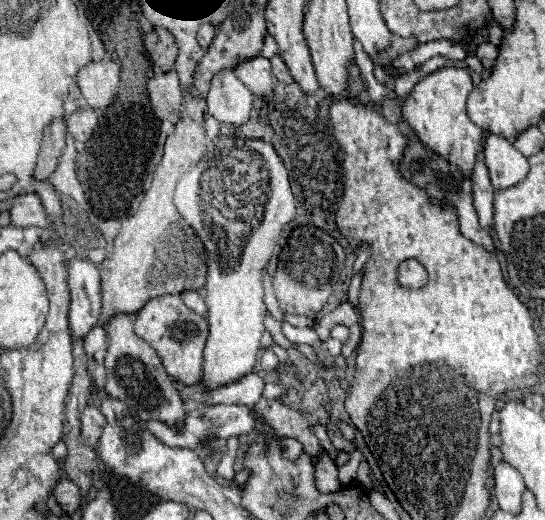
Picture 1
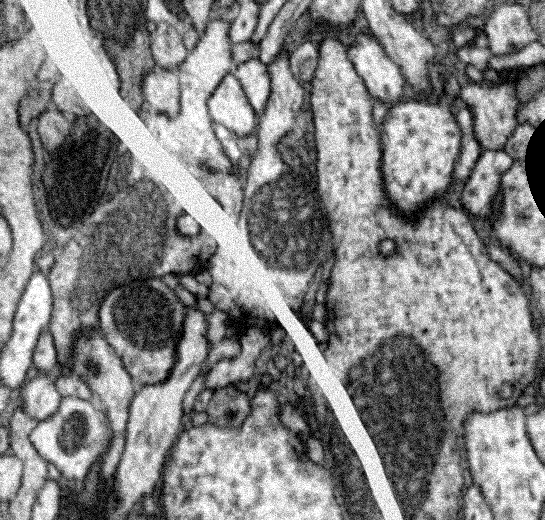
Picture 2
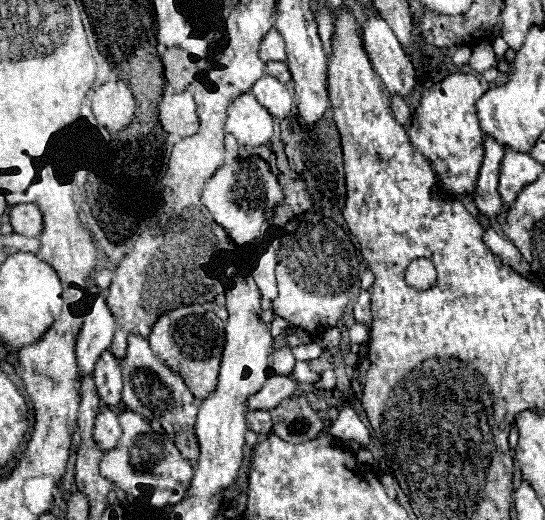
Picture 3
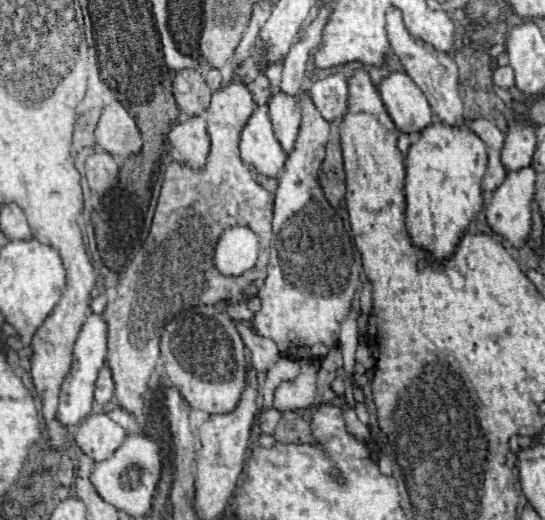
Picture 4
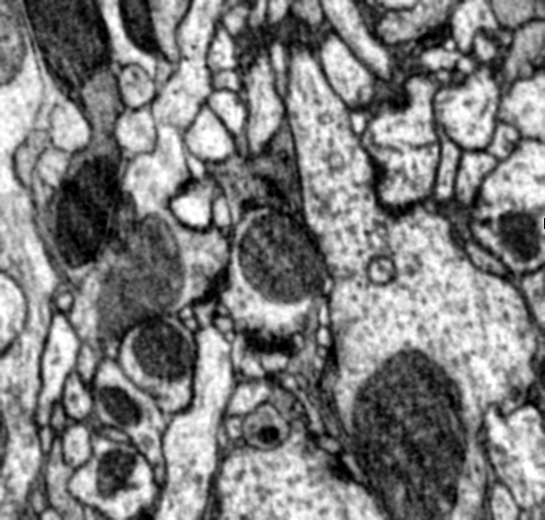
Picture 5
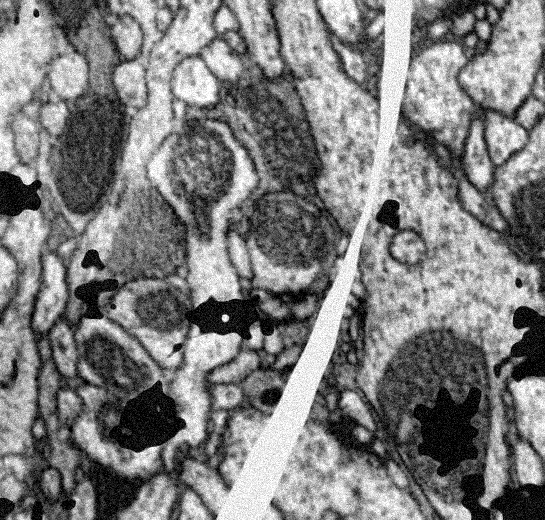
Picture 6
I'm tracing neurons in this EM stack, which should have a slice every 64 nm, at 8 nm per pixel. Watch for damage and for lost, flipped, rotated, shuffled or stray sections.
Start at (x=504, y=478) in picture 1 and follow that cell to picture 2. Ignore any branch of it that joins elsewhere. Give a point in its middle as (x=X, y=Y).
(x=477, y=517)

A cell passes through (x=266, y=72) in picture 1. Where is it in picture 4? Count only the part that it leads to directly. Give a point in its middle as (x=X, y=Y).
(x=285, y=113)

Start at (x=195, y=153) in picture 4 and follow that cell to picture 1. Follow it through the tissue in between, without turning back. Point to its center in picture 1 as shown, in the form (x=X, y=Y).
(x=165, y=91)

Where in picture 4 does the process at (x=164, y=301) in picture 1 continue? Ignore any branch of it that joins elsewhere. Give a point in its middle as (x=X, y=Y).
(x=203, y=355)

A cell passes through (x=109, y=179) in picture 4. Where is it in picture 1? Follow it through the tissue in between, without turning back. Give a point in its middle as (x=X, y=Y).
(x=81, y=125)

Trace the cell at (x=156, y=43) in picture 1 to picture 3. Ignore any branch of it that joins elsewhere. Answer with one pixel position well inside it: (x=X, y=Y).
(x=180, y=71)

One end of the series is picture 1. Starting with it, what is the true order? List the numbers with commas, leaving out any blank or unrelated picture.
1, 6, 3, 5, 2, 4

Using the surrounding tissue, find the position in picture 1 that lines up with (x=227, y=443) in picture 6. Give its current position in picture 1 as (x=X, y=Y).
(x=242, y=468)

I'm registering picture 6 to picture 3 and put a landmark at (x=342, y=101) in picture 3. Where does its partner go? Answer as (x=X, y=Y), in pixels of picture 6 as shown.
(x=301, y=72)

